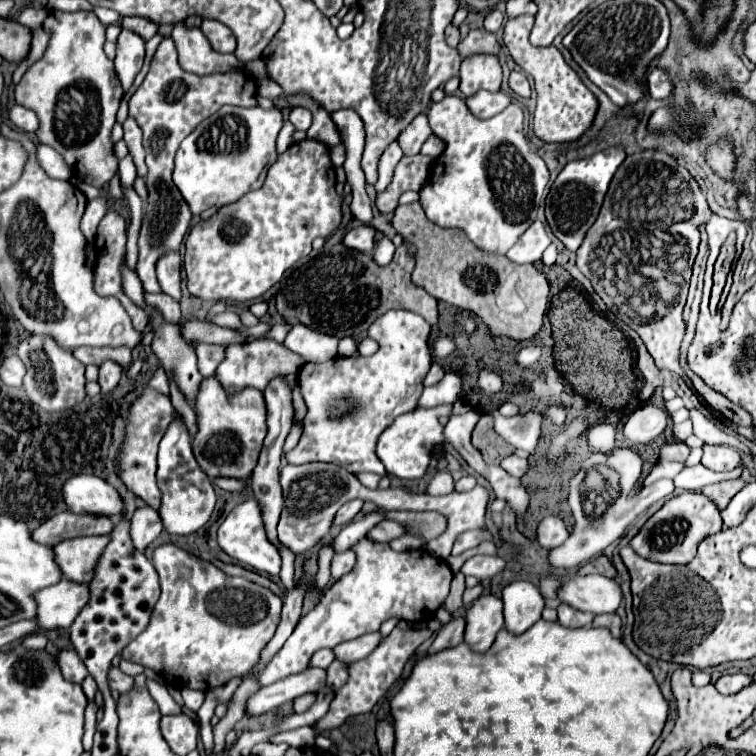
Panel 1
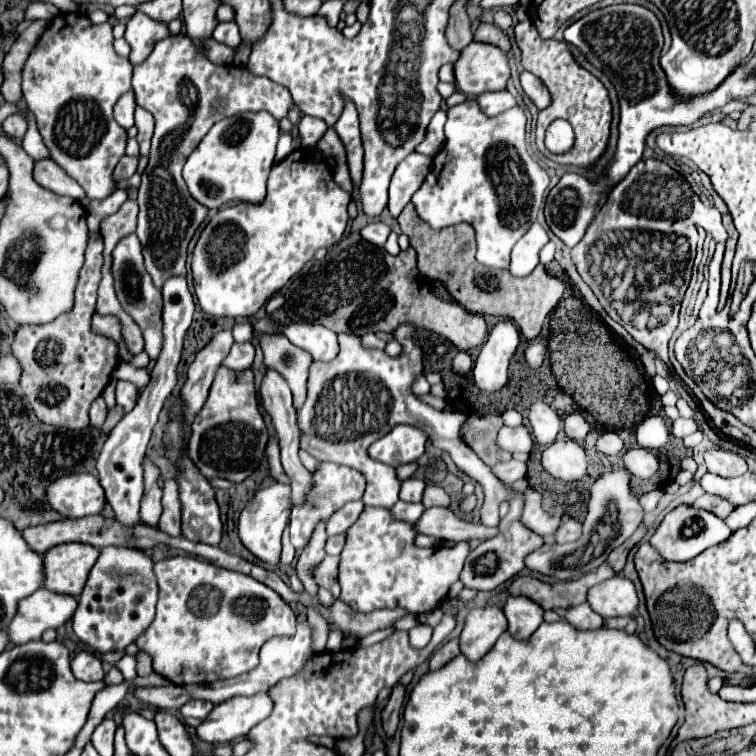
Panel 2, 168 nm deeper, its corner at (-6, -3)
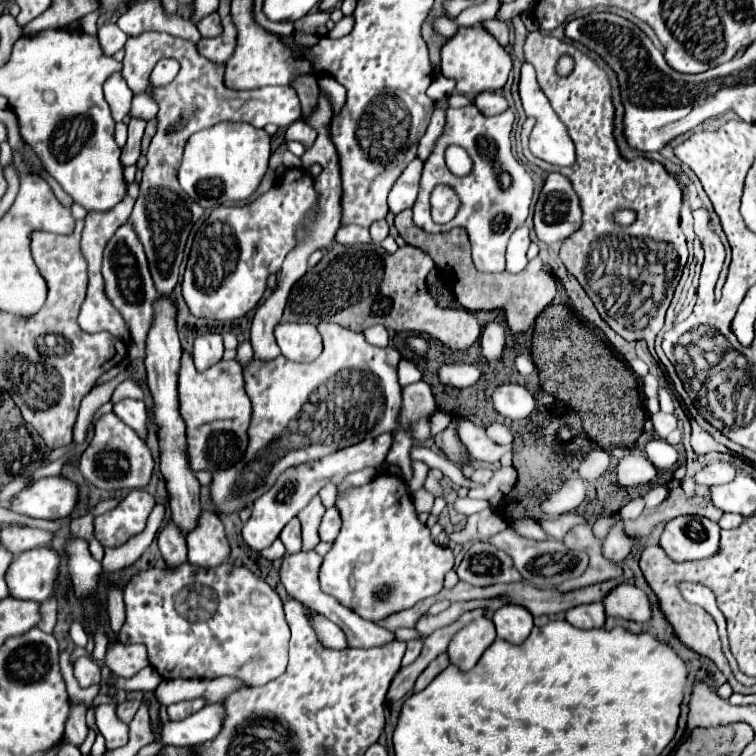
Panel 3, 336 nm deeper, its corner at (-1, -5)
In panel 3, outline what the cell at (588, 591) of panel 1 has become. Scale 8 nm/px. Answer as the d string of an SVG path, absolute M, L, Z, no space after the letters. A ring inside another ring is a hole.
M621 582L615 590L611 590L603 604L607 616L619 616L625 620L635 620L639 624L649 622L653 616L653 608L647 594L627 582Z

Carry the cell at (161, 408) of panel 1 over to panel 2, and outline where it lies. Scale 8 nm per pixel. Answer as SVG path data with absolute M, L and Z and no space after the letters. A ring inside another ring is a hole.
M164 480L162 486L162 506L164 512L160 516L160 524L158 528L170 536L180 536L180 502L178 502L178 488L176 482L172 480Z

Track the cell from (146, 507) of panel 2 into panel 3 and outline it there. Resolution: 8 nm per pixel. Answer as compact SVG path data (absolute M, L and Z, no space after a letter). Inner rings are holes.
M113 412L105 414L95 426L95 438L79 460L79 470L85 480L101 490L129 490L145 488L153 474L153 456L147 444Z

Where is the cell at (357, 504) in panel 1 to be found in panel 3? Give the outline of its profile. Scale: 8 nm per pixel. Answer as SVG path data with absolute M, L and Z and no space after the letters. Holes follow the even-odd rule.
M329 508L321 520L321 526L319 526L319 538L323 542L333 542L339 534L339 526L341 526L341 518L339 518L339 512L333 508Z

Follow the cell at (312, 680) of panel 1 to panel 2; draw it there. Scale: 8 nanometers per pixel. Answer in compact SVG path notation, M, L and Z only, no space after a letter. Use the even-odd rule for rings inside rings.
M258 692L254 696L236 696L228 702L216 704L204 724L196 728L196 734L206 742L230 742L246 736L258 722L270 716L274 700L270 692Z

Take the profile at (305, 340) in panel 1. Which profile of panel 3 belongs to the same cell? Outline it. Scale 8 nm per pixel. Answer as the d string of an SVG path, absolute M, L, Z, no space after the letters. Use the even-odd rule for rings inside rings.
M283 322L275 326L275 340L281 348L281 354L293 362L311 362L321 350L321 338L313 324L295 324Z

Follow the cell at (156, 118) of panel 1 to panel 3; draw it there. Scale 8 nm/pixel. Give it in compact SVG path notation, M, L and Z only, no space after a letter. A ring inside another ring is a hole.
M145 32L127 38L121 74L127 80L133 94L151 88L149 74L161 58L177 58L177 62L181 64L181 72L171 84L153 90L153 98L159 104L159 126L157 134L153 136L147 148L147 166L143 168L141 194L131 212L131 222L149 258L149 268L157 292L169 294L173 292L179 278L179 266L183 260L187 236L193 224L203 216L203 208L193 198L189 198L177 182L177 170L181 166L183 148L189 136L199 130L211 128L219 122L237 122L237 120L249 122L257 128L263 128L265 124L285 128L295 120L299 120L303 112L297 92L291 86L265 86L259 90L247 90L245 94L237 90L227 90L227 86L223 84L223 70L225 70L223 64L215 64L203 58L193 42L175 38L165 32Z

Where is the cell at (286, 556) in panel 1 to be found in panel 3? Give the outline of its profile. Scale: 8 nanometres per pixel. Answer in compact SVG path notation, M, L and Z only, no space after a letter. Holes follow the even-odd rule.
M275 540L269 548L265 548L265 550L261 550L261 556L263 558L267 558L267 560L279 560L279 558L283 558L283 554L285 554L285 546L279 542L279 540Z

